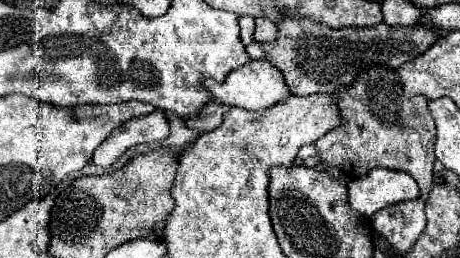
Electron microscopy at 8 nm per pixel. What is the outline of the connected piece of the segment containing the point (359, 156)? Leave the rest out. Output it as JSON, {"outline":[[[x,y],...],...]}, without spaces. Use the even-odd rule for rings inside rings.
{"outline":[[[364,70],[356,82],[338,88],[338,106],[344,122],[316,140],[320,160],[338,166],[348,180],[364,176],[368,170],[382,166],[404,170],[420,184],[420,196],[426,202],[434,184],[434,138],[436,126],[428,110],[428,100],[414,96],[406,98],[394,70]]]}

